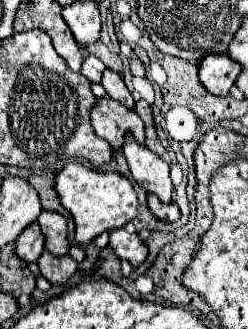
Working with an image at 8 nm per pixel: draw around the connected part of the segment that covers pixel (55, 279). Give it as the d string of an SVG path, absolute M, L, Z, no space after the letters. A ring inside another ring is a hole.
M49 252L41 254L37 266L41 270L41 276L47 278L51 284L65 284L77 272L77 262L71 256L55 258L49 256Z

